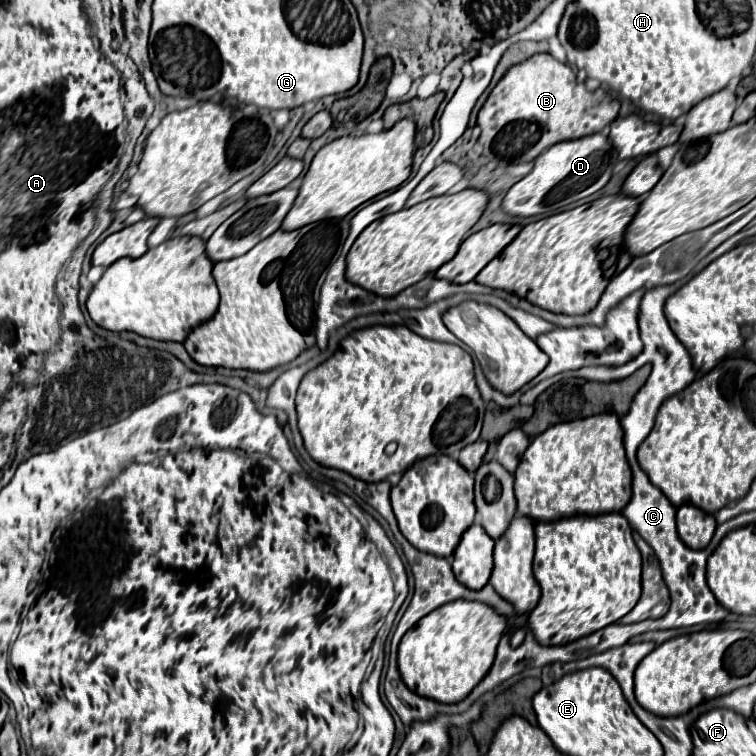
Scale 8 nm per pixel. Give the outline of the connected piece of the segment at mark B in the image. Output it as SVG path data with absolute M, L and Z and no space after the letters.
M541 52L511 66L491 90L477 116L481 128L479 144L493 168L505 166L511 160L527 162L561 140L573 140L603 130L617 114L617 98L609 96L603 88L589 90L585 82L575 78L575 72L567 64Z

